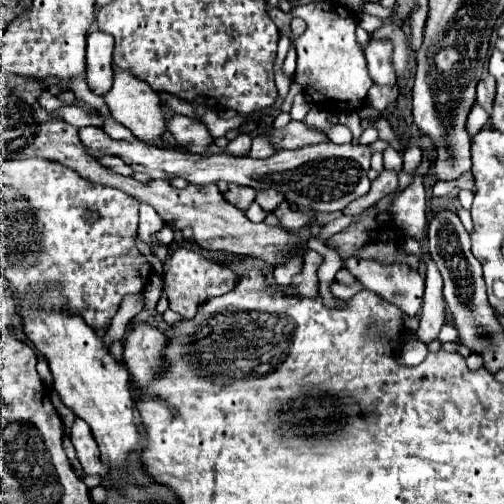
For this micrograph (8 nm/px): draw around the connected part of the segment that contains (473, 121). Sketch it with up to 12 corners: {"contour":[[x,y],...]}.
{"contour":[[475,102],[469,114],[469,134],[477,134],[489,114]]}

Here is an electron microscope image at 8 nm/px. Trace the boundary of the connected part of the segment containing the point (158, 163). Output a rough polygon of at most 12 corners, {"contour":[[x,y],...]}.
{"contour":[[111,140],[117,154],[153,180],[275,188],[313,212],[369,192],[371,148],[315,144],[267,160],[197,156]]}

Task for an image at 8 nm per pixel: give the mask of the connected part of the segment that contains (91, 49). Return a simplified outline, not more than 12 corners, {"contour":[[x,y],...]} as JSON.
{"contour":[[87,34],[87,84],[95,94],[111,86],[113,38]]}

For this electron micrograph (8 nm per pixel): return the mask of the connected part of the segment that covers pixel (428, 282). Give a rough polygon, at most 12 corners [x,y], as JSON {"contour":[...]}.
{"contour":[[425,256],[425,298],[417,336],[437,338],[445,322],[443,280]]}

